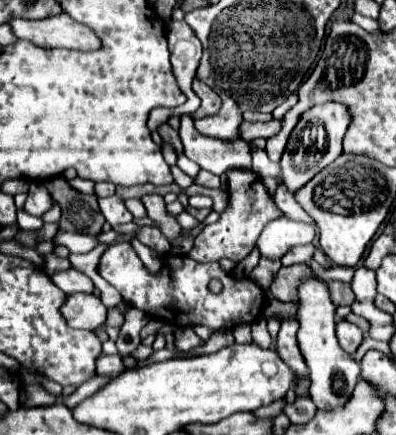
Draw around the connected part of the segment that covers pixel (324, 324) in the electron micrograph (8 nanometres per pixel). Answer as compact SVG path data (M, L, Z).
M303 281L299 285L299 349L305 357L305 363L309 367L309 379L311 379L311 399L321 411L331 411L335 407L345 405L355 389L355 383L359 379L361 367L353 361L351 355L347 355L335 337L335 305L329 299L327 287L323 281Z

